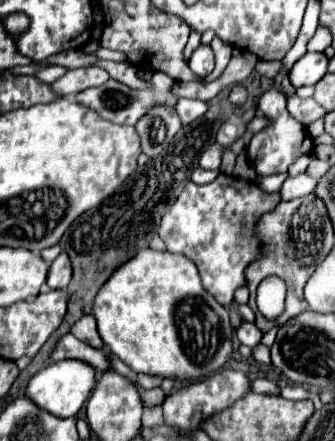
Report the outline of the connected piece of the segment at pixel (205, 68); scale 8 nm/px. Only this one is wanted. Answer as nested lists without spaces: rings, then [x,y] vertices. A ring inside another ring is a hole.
[[[201,44],[189,58],[189,68],[197,74],[197,76],[209,76],[211,70],[215,68],[215,58],[213,58],[213,50],[209,44]]]

